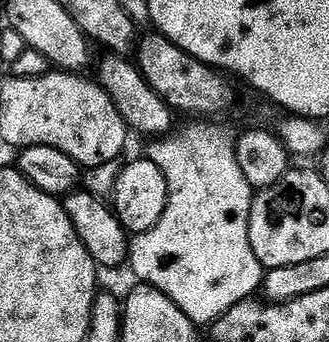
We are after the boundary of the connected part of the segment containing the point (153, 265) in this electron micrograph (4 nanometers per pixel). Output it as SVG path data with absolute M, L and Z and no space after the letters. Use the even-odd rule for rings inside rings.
M189 128L182 136L162 139L162 144L153 142L147 152L148 159L155 162L155 166L159 166L159 170L163 170L163 174L167 178L167 186L169 187L169 201L165 207L163 218L159 218L157 225L151 230L134 235L129 246L128 263L133 264L133 272L138 277L138 281L150 284L152 288L157 288L167 298L171 298L171 302L175 302L175 306L179 306L179 310L183 310L183 314L187 314L187 318L192 320L198 326L212 325L213 321L218 320L224 312L231 310L237 304L246 303L250 299L249 296L253 291L260 289L263 284L263 265L259 262L259 258L255 258L255 250L251 250L251 238L249 237L249 211L253 205L255 189L247 182L247 178L243 178L243 170L239 170L239 162L237 161L237 153L232 147L221 148L221 144L217 141L217 136L213 132L208 132L205 128Z

